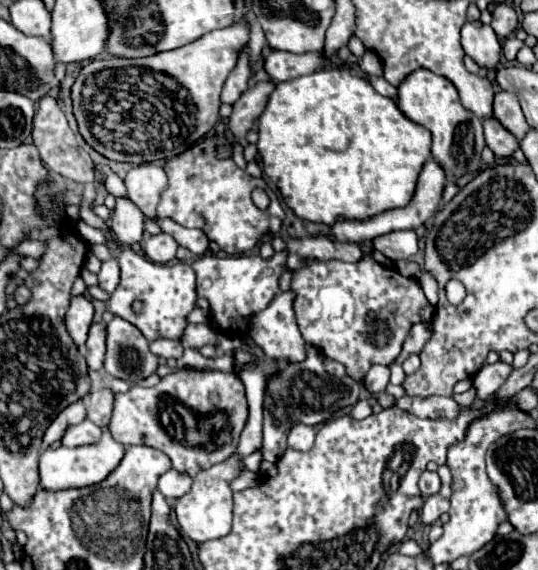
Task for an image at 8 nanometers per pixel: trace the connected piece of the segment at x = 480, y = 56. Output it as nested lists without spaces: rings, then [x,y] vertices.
[[[467,21],[461,27],[461,45],[465,53],[479,65],[495,69],[501,55],[501,45],[495,31],[481,21]]]

